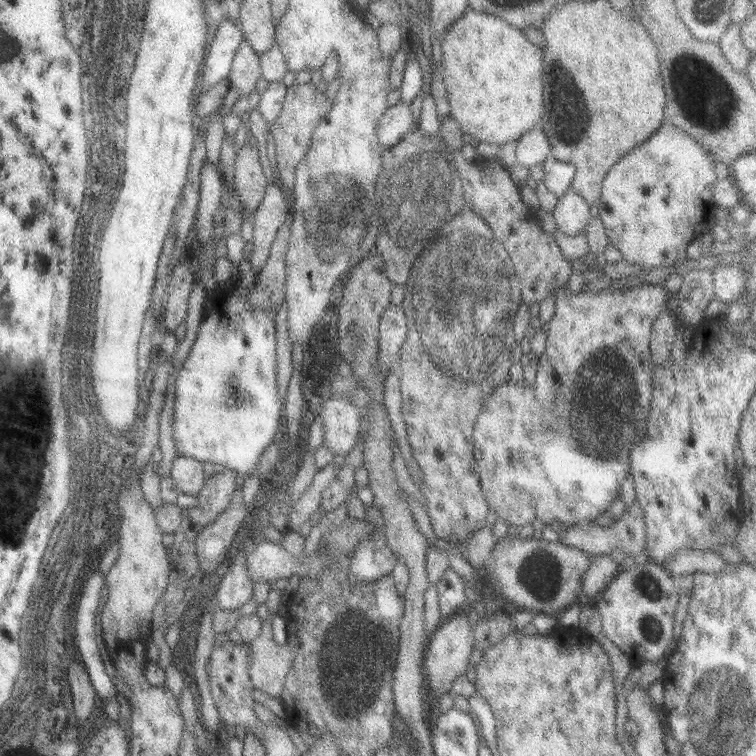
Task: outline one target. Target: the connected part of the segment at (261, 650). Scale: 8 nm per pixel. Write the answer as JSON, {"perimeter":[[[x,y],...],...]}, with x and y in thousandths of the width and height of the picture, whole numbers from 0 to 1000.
{"perimeter":[[[353,825],[345,828],[344,839],[327,853],[332,861],[327,896],[332,898],[335,913],[369,923],[380,886],[385,884],[388,858],[380,851],[369,853],[353,841]]]}

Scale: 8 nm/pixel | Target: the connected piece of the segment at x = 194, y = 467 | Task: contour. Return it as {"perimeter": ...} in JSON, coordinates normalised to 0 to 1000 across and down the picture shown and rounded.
{"perimeter":[[[233,604],[228,610],[225,627],[229,642],[237,653],[259,656],[270,643],[272,631],[269,630],[267,614],[246,604]]]}

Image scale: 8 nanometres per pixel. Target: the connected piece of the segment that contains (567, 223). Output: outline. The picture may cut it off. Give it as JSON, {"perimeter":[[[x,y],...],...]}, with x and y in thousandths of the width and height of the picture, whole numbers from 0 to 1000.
{"perimeter":[[[755,249],[738,261],[728,282],[735,304],[749,311],[769,308],[780,290],[779,270]]]}

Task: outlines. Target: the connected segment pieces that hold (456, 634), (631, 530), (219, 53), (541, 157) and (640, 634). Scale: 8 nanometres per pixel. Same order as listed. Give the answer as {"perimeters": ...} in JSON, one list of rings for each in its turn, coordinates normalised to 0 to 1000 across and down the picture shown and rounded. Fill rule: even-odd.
{"perimeters":[[[[614,803],[604,815],[595,815],[591,823],[583,824],[574,841],[565,848],[558,870],[558,892],[566,899],[566,907],[578,922],[590,921],[597,910],[597,899],[604,892],[614,892],[620,880],[620,865],[627,854],[627,840],[618,823],[618,804]]],[[[839,664],[827,672],[819,685],[810,688],[806,696],[792,696],[787,690],[772,690],[758,696],[747,696],[747,701],[741,704],[737,717],[751,725],[761,725],[771,729],[779,735],[806,734],[813,729],[827,733],[827,735],[841,735],[852,728],[852,688],[847,671]]],[[[296,24],[284,40],[279,58],[270,73],[262,104],[266,120],[287,112],[287,108],[300,102],[319,52],[320,44],[315,33]]],[[[714,165],[694,173],[681,190],[680,217],[696,224],[721,213],[728,205],[728,190],[721,176],[716,175]]],[[[860,742],[840,743],[829,754],[819,754],[787,792],[787,806],[792,810],[792,831],[796,840],[806,849],[811,849],[817,860],[829,868],[836,880],[847,876],[866,876],[878,865],[882,853],[889,848],[897,778],[897,769],[874,747]]]]}

